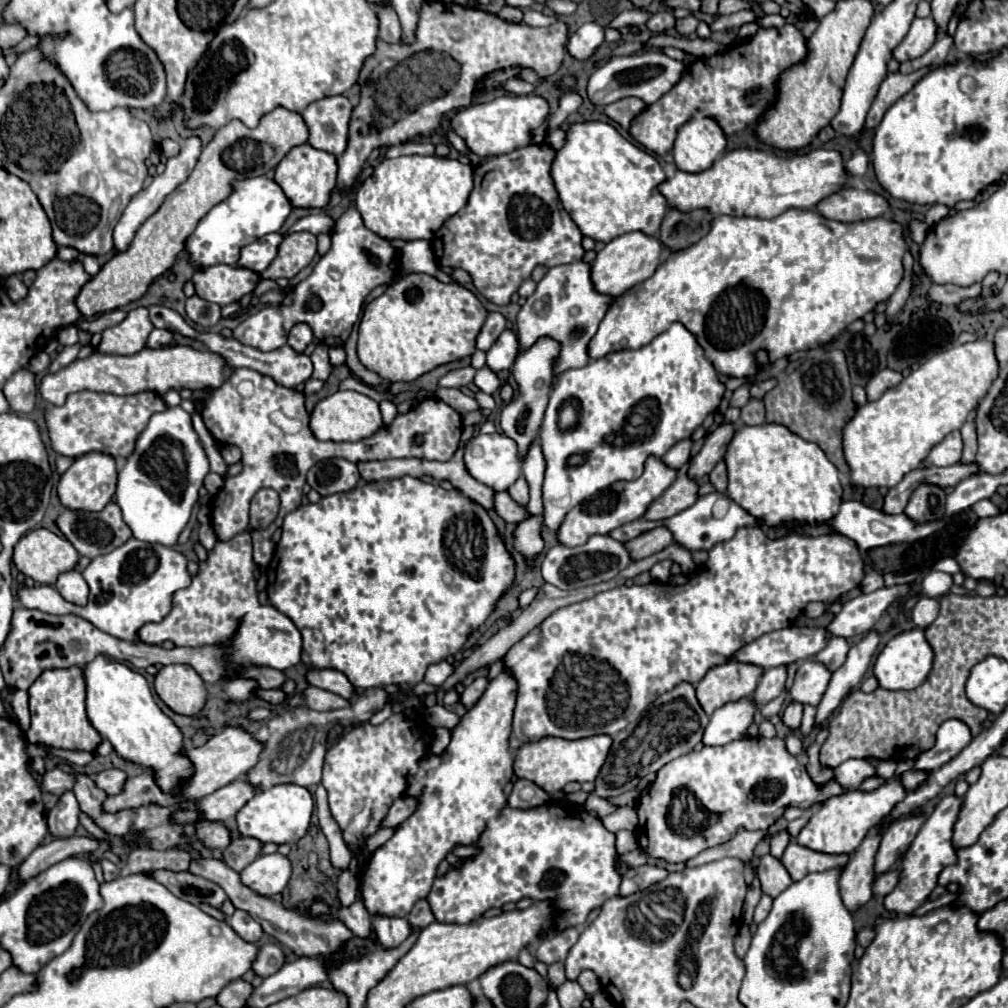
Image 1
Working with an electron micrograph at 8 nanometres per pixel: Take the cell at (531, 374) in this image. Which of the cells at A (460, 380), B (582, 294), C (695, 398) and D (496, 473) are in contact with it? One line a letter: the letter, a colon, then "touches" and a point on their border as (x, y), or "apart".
A: apart
B: touches (554, 359)
C: touches (544, 411)
D: touches (514, 442)

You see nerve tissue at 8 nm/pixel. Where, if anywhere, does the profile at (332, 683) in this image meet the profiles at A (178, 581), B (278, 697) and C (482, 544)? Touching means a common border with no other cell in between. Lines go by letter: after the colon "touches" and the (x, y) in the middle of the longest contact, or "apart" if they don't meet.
A: apart
B: apart
C: touches (336, 670)

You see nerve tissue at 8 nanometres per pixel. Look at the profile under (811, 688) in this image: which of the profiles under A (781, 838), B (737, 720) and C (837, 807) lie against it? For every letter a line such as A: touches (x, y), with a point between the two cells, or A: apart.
A: apart
B: apart
C: apart

